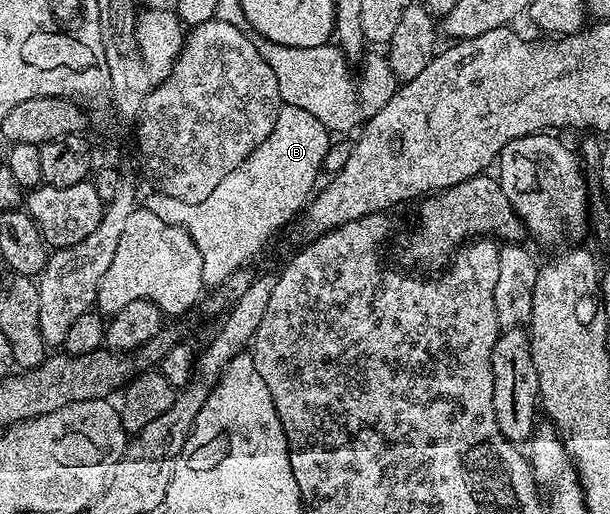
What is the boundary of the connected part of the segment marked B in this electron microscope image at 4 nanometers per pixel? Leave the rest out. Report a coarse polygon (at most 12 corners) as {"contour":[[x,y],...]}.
{"contour":[[280,106],[273,133],[205,201],[152,193],[190,233],[204,284],[307,206],[332,132]]}

